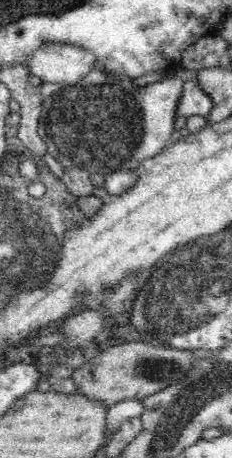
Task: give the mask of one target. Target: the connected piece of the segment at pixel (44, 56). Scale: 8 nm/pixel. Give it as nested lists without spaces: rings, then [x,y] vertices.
[[[42,44],[31,58],[28,70],[44,83],[78,83],[98,67],[92,51],[70,44]]]

